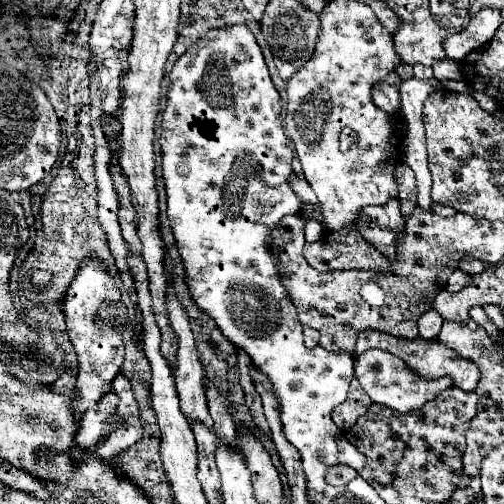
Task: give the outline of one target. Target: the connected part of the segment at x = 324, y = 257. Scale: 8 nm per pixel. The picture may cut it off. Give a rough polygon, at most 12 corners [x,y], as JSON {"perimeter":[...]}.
{"perimeter":[[357,230],[305,244],[309,266],[389,270],[391,262]]}

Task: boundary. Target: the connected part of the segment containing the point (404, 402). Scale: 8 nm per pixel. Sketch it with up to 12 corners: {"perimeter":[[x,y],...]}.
{"perimeter":[[381,348],[355,358],[355,378],[373,402],[401,414],[453,384],[417,376]]}

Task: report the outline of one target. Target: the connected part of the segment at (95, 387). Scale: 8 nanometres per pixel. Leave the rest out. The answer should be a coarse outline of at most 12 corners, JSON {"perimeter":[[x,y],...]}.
{"perimeter":[[87,258],[63,312],[79,360],[81,416],[123,366],[127,306]]}

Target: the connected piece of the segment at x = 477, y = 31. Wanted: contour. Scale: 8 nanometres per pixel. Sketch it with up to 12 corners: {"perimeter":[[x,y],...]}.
{"perimeter":[[483,8],[469,26],[445,38],[447,58],[463,58],[487,44],[501,24]]}

